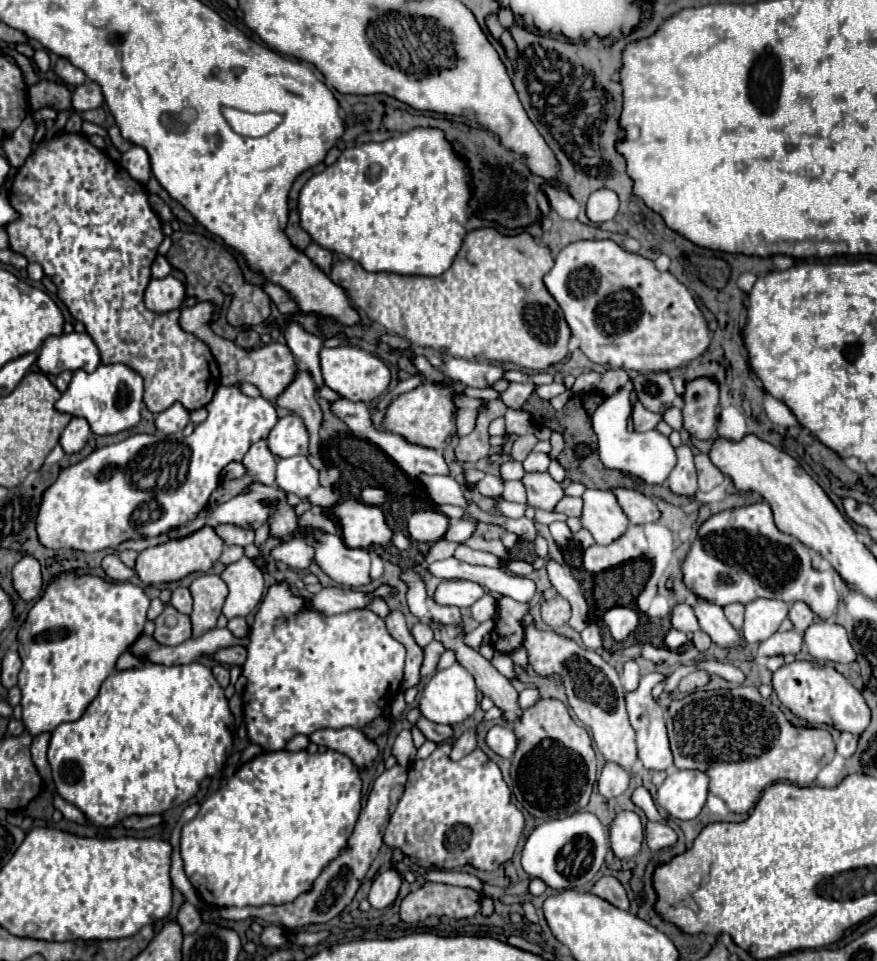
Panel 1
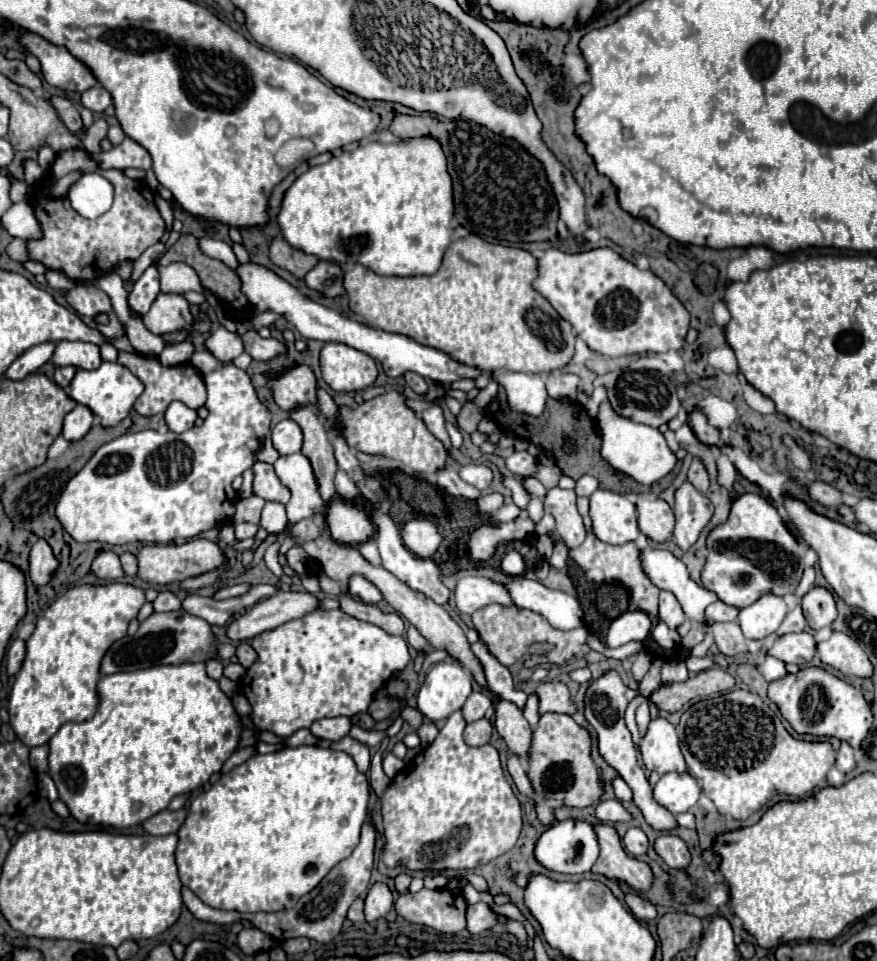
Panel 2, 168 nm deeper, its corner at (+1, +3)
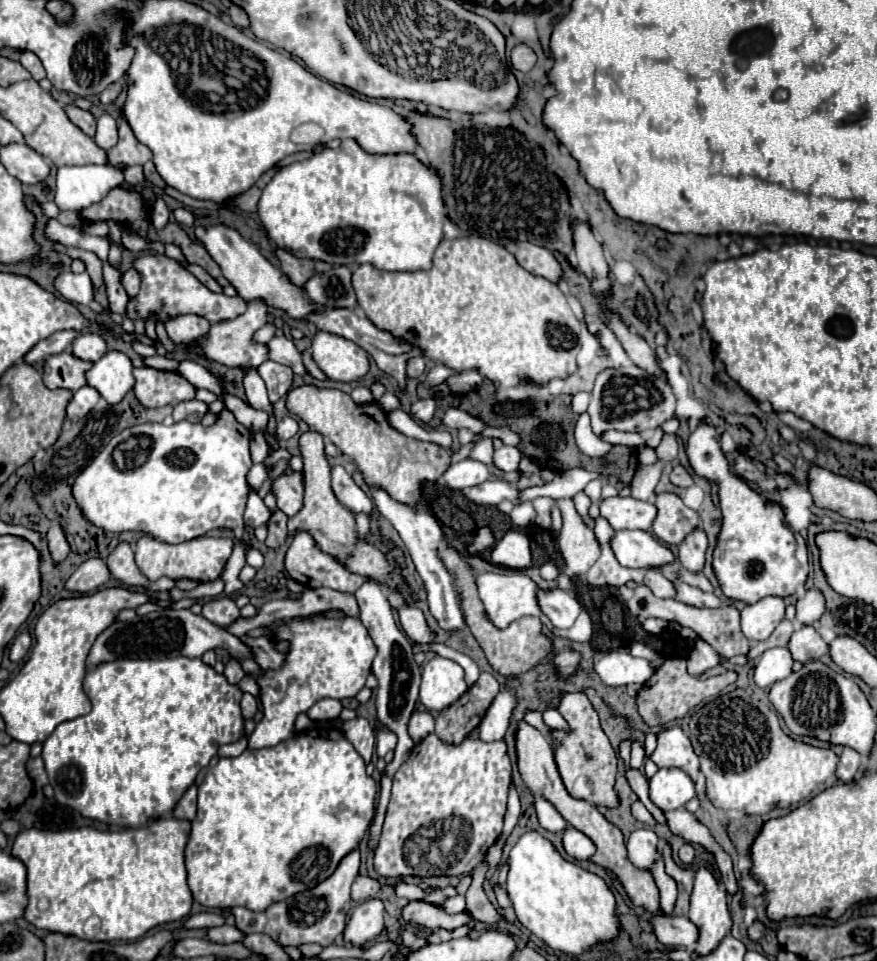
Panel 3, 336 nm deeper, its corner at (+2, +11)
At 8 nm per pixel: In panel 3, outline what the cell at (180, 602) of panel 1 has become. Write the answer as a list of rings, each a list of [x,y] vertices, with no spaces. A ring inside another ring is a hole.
[[[218,597],[218,599],[206,601],[206,605],[202,607],[202,615],[218,627],[226,627],[240,617],[240,609],[236,607],[236,603],[232,599]]]

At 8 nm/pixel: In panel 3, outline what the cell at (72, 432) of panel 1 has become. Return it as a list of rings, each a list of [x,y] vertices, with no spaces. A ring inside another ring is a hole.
[[[86,385],[86,387],[78,389],[74,393],[72,401],[68,403],[68,409],[66,409],[68,417],[84,417],[98,403],[98,399],[100,399],[100,393],[94,387]]]

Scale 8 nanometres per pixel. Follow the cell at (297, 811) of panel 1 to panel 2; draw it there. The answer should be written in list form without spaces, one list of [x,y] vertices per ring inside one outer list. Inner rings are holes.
[[[301,745],[301,747],[283,747],[275,753],[267,753],[267,755],[253,755],[249,761],[245,761],[243,765],[231,769],[229,773],[221,775],[221,779],[207,791],[197,795],[191,805],[189,805],[189,813],[187,813],[187,821],[179,827],[177,837],[177,867],[179,867],[179,877],[181,883],[185,887],[189,887],[203,903],[215,907],[215,909],[233,909],[233,911],[281,911],[281,909],[289,909],[293,907],[305,893],[309,893],[313,887],[319,885],[319,881],[331,871],[331,867],[335,867],[339,861],[347,859],[353,849],[359,843],[359,831],[363,821],[367,819],[367,803],[369,803],[369,781],[367,777],[355,767],[355,761],[351,755],[347,755],[345,751],[335,751],[335,749],[323,749],[323,747],[309,747],[309,745]]]

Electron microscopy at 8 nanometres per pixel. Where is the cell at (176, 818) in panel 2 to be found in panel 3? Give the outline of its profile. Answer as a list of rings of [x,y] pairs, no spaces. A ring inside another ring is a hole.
[[[190,785],[188,791],[182,795],[182,799],[178,801],[176,809],[174,809],[174,817],[176,819],[188,819],[192,821],[196,817],[196,785]]]

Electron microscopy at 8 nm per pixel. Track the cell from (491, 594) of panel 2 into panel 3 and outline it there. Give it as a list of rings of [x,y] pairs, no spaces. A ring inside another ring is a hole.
[[[510,569],[509,574],[480,573],[476,577],[480,599],[496,627],[506,627],[508,623],[526,617],[526,615],[542,615],[538,605],[538,587],[522,570]]]

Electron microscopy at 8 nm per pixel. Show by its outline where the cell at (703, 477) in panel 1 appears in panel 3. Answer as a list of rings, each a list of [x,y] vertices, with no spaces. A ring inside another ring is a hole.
[[[676,465],[670,473],[670,481],[676,485],[676,487],[690,487],[694,481],[692,481],[692,475],[682,467],[682,465]]]

